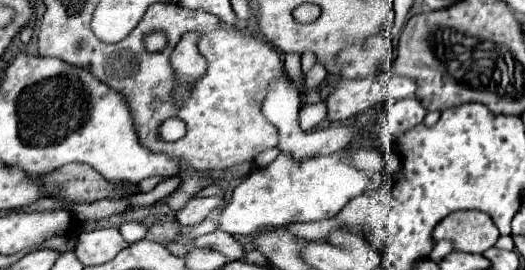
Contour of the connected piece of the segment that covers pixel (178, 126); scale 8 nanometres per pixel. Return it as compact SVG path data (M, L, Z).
M169 118L159 128L159 136L163 140L179 140L183 138L183 134L185 134L185 122L179 118Z

